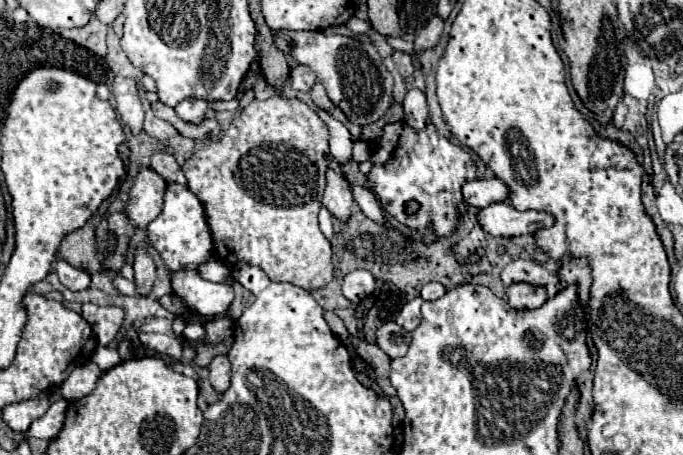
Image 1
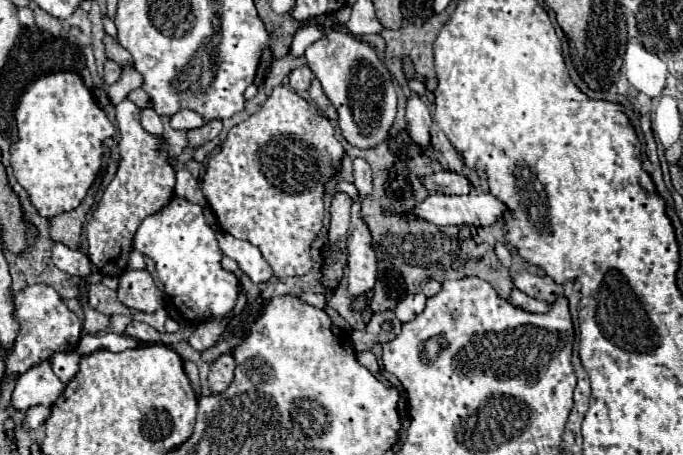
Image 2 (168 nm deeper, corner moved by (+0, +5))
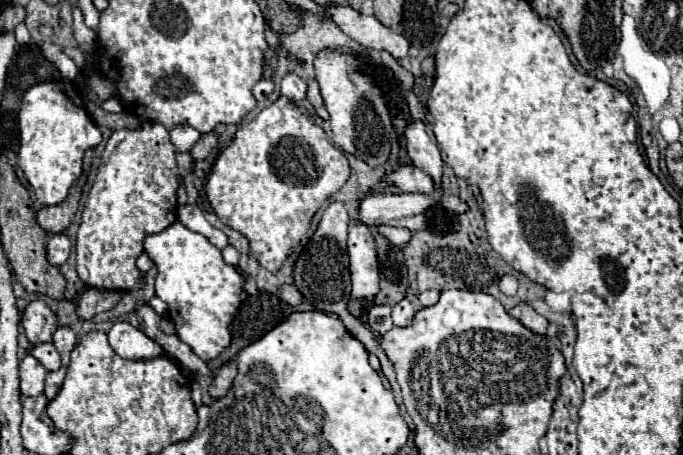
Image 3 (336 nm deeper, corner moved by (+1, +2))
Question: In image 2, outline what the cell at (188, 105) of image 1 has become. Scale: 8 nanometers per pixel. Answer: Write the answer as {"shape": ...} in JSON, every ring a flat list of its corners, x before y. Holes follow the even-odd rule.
{"shape":[[181,109,171,117,171,127,173,129,183,129,183,131,203,127,203,123,205,123,205,119,191,109]]}

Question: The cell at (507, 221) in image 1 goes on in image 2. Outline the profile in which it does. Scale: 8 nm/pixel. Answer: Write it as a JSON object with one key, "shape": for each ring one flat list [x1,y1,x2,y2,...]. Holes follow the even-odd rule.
{"shape":[[473,191,471,195,433,195,419,203,415,215,435,225,475,225,487,227,503,219,509,211,491,193]]}

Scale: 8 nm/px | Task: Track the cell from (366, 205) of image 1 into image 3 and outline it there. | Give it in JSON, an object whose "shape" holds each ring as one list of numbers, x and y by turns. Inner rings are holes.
{"shape":[[358,222,350,226,348,258,352,276,352,298,374,298,380,290,380,270,376,244,368,226,358,226]]}

